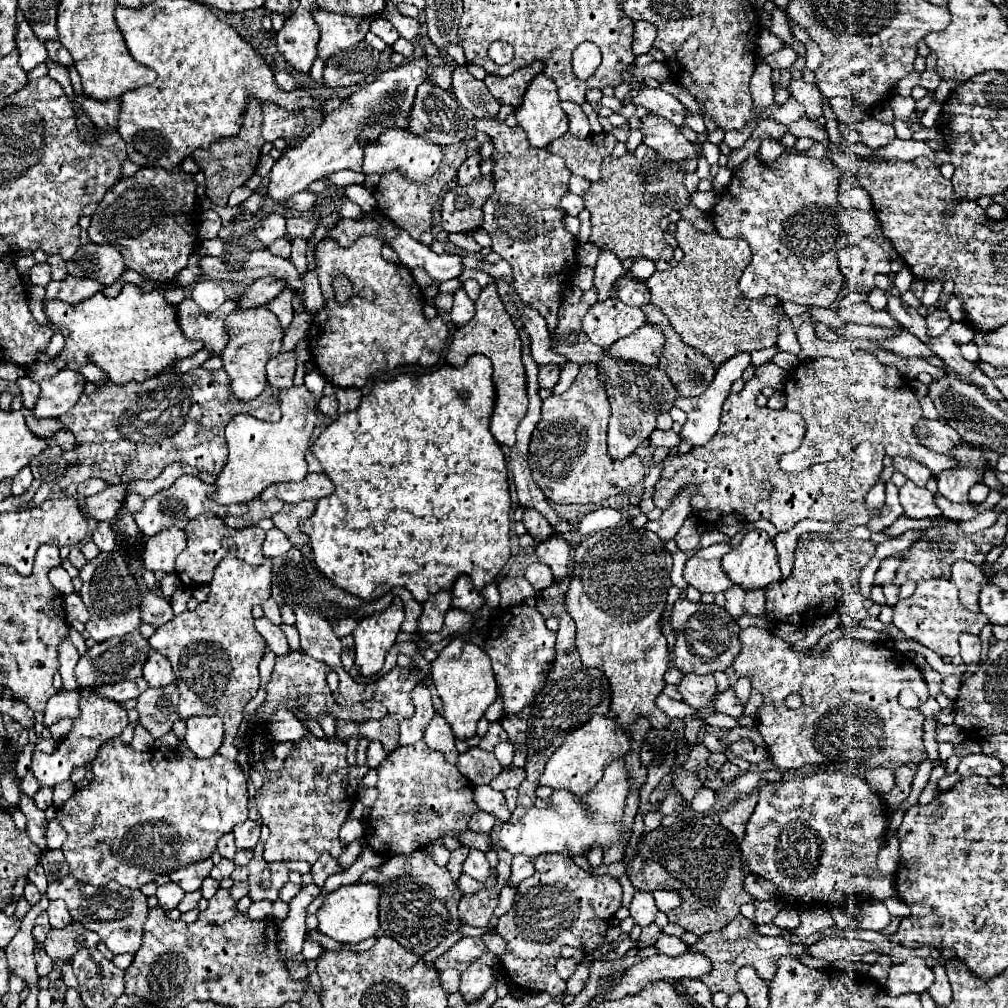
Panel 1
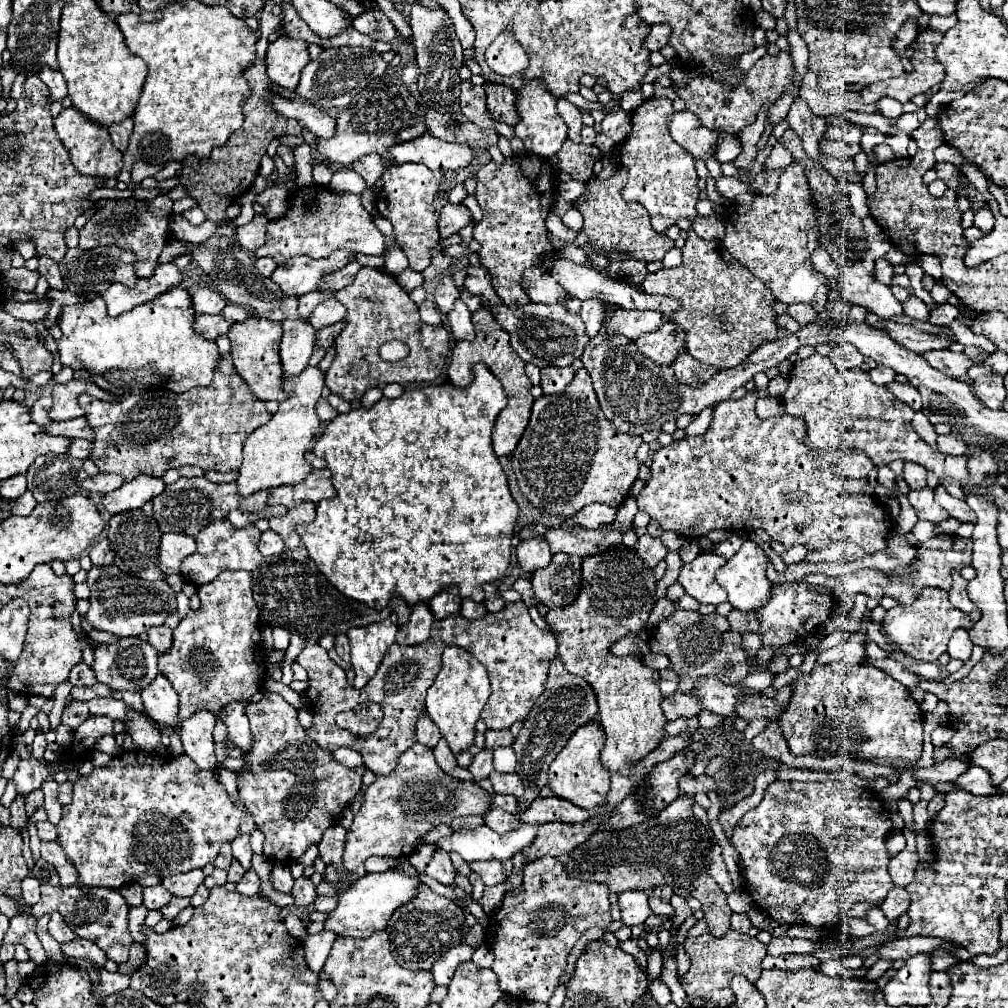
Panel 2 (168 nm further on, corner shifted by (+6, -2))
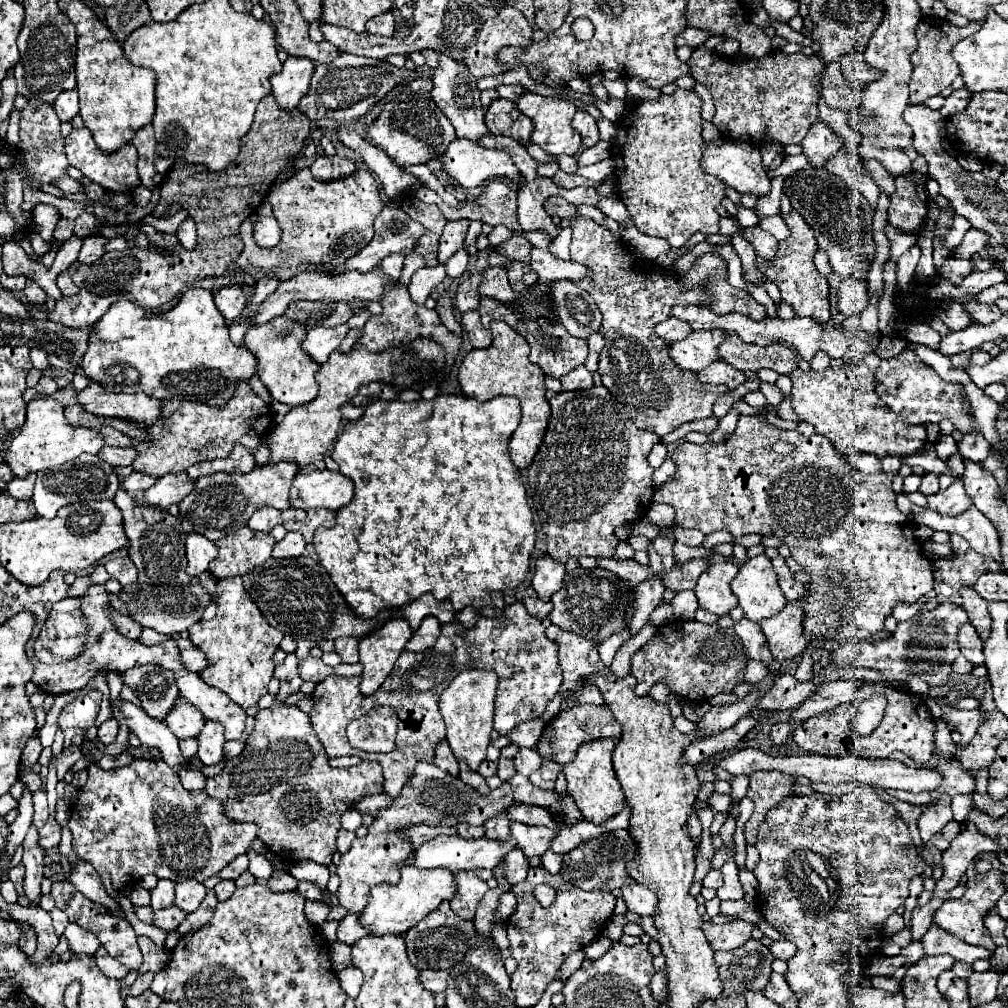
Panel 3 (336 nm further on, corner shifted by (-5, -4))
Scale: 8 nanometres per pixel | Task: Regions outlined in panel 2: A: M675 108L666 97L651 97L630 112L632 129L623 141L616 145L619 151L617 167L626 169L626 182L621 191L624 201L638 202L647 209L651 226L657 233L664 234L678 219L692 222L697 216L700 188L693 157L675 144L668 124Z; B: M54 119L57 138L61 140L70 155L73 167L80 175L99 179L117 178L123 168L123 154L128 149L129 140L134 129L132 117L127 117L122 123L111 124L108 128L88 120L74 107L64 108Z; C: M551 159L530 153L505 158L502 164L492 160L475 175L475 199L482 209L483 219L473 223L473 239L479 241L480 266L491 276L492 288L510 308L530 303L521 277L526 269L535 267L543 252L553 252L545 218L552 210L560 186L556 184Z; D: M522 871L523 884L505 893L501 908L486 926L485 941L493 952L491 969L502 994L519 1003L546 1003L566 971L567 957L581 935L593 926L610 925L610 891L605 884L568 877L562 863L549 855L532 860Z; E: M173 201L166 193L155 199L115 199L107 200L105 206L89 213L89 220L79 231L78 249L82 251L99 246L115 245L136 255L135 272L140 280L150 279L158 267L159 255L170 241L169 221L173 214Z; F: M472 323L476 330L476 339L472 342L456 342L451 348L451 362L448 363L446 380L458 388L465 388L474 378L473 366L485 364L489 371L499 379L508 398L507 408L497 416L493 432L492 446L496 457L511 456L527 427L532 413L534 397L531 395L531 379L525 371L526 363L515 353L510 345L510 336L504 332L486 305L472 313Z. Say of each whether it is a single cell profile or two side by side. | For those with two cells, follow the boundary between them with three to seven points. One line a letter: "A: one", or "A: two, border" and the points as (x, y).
A: one
B: two, border (108, 128), (110, 141), (122, 154)
C: one
D: one
E: one
F: one

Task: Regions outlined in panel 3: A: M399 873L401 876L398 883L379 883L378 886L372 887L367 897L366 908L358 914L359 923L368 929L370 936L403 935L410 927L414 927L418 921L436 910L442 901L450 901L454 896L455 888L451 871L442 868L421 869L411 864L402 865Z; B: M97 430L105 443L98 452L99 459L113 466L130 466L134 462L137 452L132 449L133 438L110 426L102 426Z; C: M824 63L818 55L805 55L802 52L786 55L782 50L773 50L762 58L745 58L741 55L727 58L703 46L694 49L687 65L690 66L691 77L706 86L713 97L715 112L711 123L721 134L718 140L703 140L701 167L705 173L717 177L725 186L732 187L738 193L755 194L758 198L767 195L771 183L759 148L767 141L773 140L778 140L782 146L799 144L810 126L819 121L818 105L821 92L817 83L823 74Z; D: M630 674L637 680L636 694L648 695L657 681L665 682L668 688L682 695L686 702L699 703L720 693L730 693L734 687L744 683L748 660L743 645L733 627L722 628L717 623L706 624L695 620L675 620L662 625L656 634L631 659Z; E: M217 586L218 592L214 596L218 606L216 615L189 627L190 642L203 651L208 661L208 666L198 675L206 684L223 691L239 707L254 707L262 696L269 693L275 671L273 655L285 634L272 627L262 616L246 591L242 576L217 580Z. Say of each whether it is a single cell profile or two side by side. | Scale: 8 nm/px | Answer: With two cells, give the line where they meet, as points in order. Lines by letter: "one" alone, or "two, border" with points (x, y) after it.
A: one
B: two, border (104, 444), (129, 447), (131, 449)
C: two, border (721, 136), (733, 140), (745, 140), (759, 147)
D: one
E: one

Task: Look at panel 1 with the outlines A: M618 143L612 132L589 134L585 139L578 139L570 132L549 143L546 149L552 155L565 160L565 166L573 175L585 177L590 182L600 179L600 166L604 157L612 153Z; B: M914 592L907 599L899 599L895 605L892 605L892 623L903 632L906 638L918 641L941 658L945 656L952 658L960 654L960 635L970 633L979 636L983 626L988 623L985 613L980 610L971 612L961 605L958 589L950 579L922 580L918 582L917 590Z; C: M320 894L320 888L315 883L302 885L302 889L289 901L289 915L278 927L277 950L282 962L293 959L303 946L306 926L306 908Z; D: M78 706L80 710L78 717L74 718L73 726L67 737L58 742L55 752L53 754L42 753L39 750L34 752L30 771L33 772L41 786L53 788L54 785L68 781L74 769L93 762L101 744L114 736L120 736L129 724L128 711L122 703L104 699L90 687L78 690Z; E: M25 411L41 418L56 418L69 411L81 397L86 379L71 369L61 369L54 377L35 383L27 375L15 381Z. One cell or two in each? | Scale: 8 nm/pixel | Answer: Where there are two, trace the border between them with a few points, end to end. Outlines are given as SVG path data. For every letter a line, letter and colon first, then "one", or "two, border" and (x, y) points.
A: one
B: one
C: one
D: one
E: two, border (38, 384), (39, 390), (32, 410)

